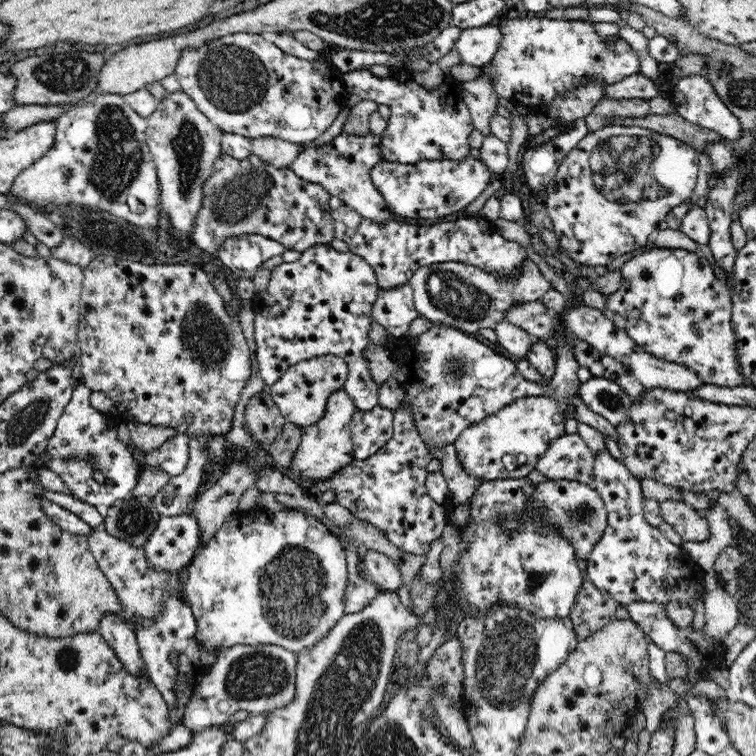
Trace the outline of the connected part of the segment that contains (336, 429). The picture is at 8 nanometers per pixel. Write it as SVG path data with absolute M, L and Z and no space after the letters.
M344 388L333 392L329 396L326 413L321 422L312 424L308 428L302 428L302 442L300 442L298 452L294 454L296 458L287 472L298 481L304 479L314 484L318 478L321 480L328 478L354 459L349 424L352 423L357 410L354 400L351 400Z

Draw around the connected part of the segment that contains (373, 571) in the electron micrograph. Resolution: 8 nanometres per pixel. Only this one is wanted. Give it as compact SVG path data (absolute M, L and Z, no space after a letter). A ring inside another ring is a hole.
M364 549L360 561L364 563L366 578L376 583L380 589L396 593L403 585L400 567L385 554Z

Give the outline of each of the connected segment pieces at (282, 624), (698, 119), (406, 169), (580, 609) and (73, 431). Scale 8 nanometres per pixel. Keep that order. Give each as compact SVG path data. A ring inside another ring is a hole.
M258 506L251 510L237 509L222 523L220 530L214 534L212 540L207 543L201 552L194 557L194 562L190 566L188 573L188 582L185 584L184 603L191 608L193 617L196 620L195 643L206 654L215 654L216 658L222 654L222 650L229 649L238 645L263 645L273 644L283 646L286 650L297 653L305 649L306 646L313 645L320 640L327 632L335 626L343 614L343 596L348 584L348 568L346 567L345 548L337 539L336 535L322 523L322 520L310 515L302 509L292 507L281 507L279 510L272 511L266 507Z
M702 74L678 80L674 92L667 98L674 104L677 114L688 122L712 129L732 141L743 133L739 120Z
M470 156L460 162L450 159L422 159L420 162L400 164L385 160L376 164L370 175L394 214L400 214L404 218L433 220L459 210L464 211L493 180L488 166Z
M581 582L567 617L572 622L577 642L603 630L616 621L618 602L592 582Z
M80 382L73 390L71 400L66 406L62 417L59 419L54 436L49 440L46 448L48 455L50 455L50 460L46 463L48 463L48 468L50 468L52 472L56 472L56 474L66 482L72 496L94 506L105 504L109 507L127 498L128 494L135 488L138 475L137 463L132 453L118 441L116 429L108 425L107 416L102 415L102 413L96 411L96 409L90 405L90 391L91 390L88 389L83 382ZM88 455L94 455L94 457L96 457L96 460L94 460L96 466L87 462ZM94 467L96 467L96 471L100 469L103 473L104 480L97 481L94 479Z

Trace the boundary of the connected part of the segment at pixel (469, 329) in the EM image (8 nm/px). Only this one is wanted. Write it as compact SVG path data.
M528 257L517 269L509 273L488 272L463 262L441 262L432 266L422 266L412 274L410 284L414 289L414 306L420 317L431 320L437 326L456 327L466 335L477 337L480 330L496 330L498 324L505 321L508 310L512 310L514 306L540 301L545 292L552 288L539 266Z

